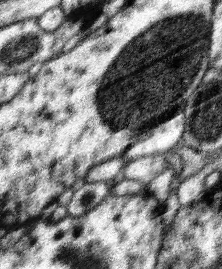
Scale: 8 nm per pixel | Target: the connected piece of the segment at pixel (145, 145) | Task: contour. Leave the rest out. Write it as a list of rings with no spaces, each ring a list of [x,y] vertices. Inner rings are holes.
[[[177,112],[177,116],[169,117],[169,120],[165,120],[165,124],[159,124],[157,128],[153,128],[151,136],[137,140],[137,144],[133,144],[133,148],[129,148],[129,152],[125,152],[127,160],[123,159],[123,162],[129,163],[137,156],[164,154],[179,147],[186,124],[184,112]]]

